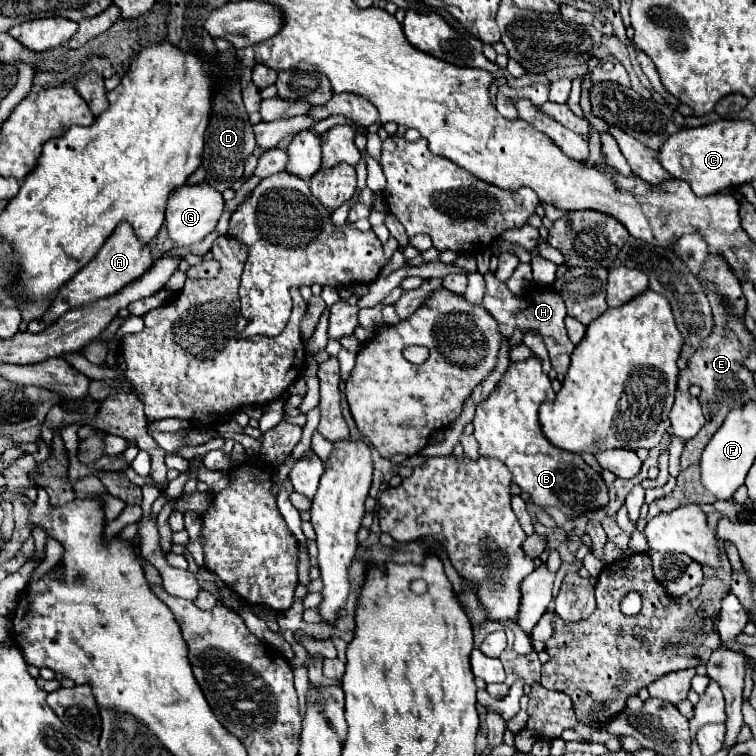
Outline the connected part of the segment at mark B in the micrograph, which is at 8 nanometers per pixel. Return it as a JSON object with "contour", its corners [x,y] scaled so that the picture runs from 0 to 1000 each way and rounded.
{"contour":[[[701,472],[693,480],[675,480],[659,512],[630,538],[624,562],[632,599],[661,607],[677,626],[677,636],[717,673],[735,671],[759,687],[775,676],[802,671],[807,657],[796,628],[765,599],[738,594],[722,583],[712,560],[712,538],[722,528],[733,528],[733,517],[725,496],[717,491],[714,475]]]}

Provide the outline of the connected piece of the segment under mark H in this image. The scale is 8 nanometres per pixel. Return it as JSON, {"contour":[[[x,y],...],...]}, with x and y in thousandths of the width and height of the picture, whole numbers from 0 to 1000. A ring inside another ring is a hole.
{"contour":[[[643,361],[643,388],[640,388],[640,409],[659,425],[661,440],[667,446],[677,446],[677,440],[683,435],[688,435],[690,440],[712,440],[728,467],[728,478],[730,478],[730,488],[741,496],[746,496],[751,491],[754,483],[754,470],[759,464],[759,454],[751,448],[749,435],[746,435],[746,419],[749,419],[749,406],[746,406],[746,396],[722,380],[709,380],[704,382],[701,390],[680,390],[669,374],[661,374],[653,361]]]}

